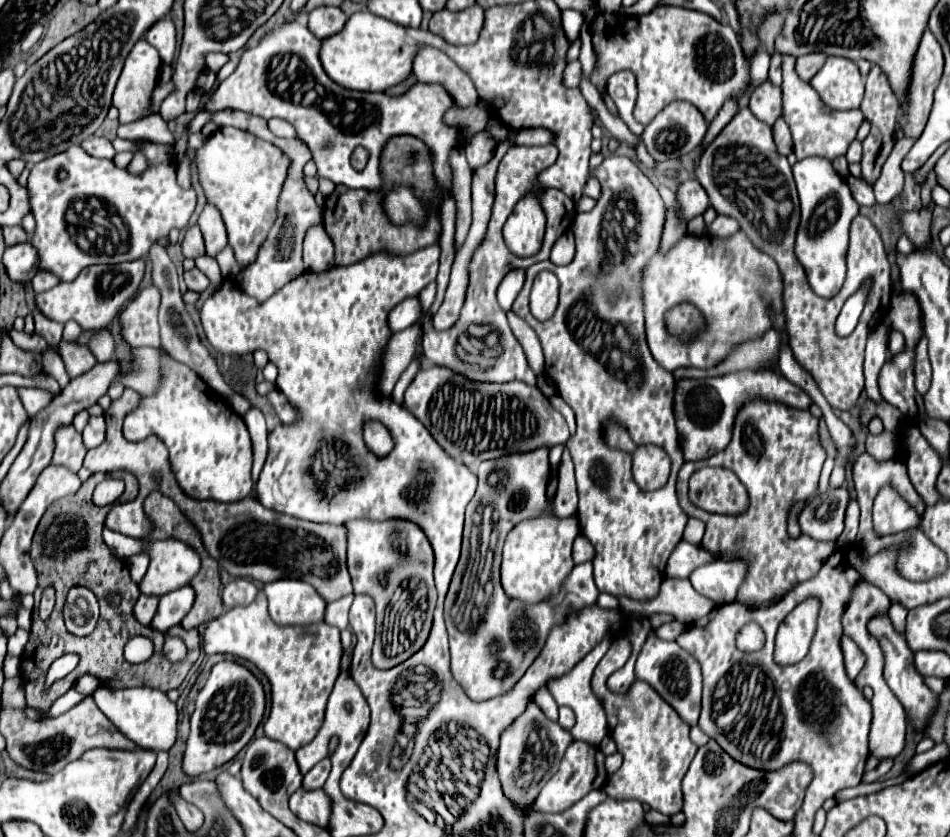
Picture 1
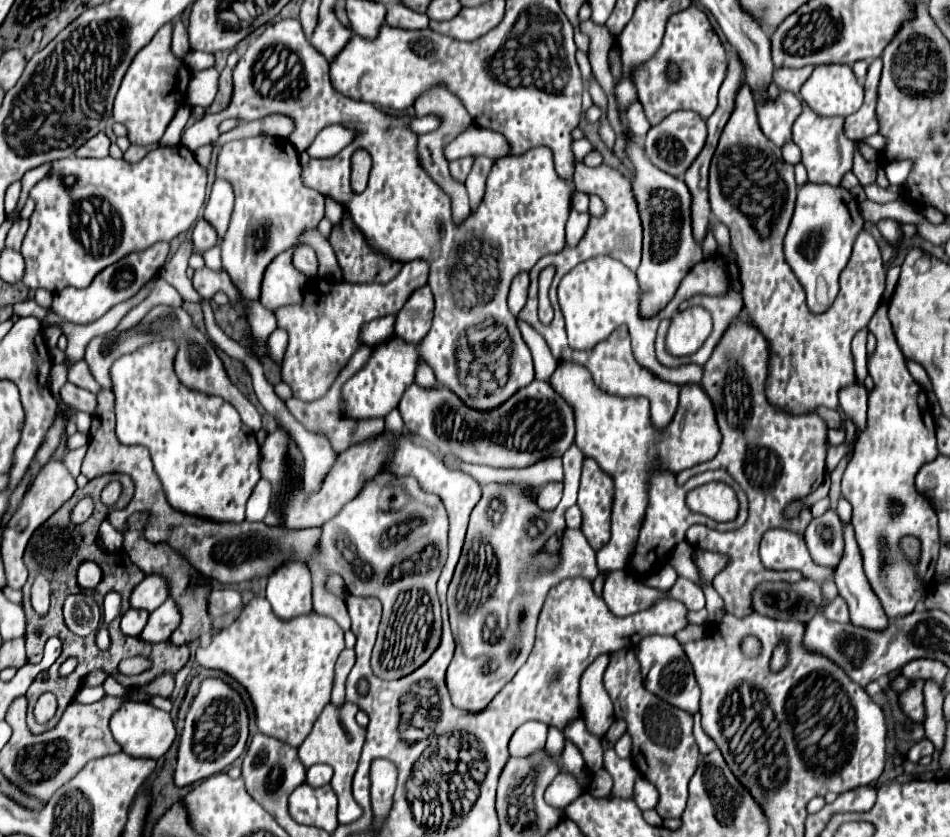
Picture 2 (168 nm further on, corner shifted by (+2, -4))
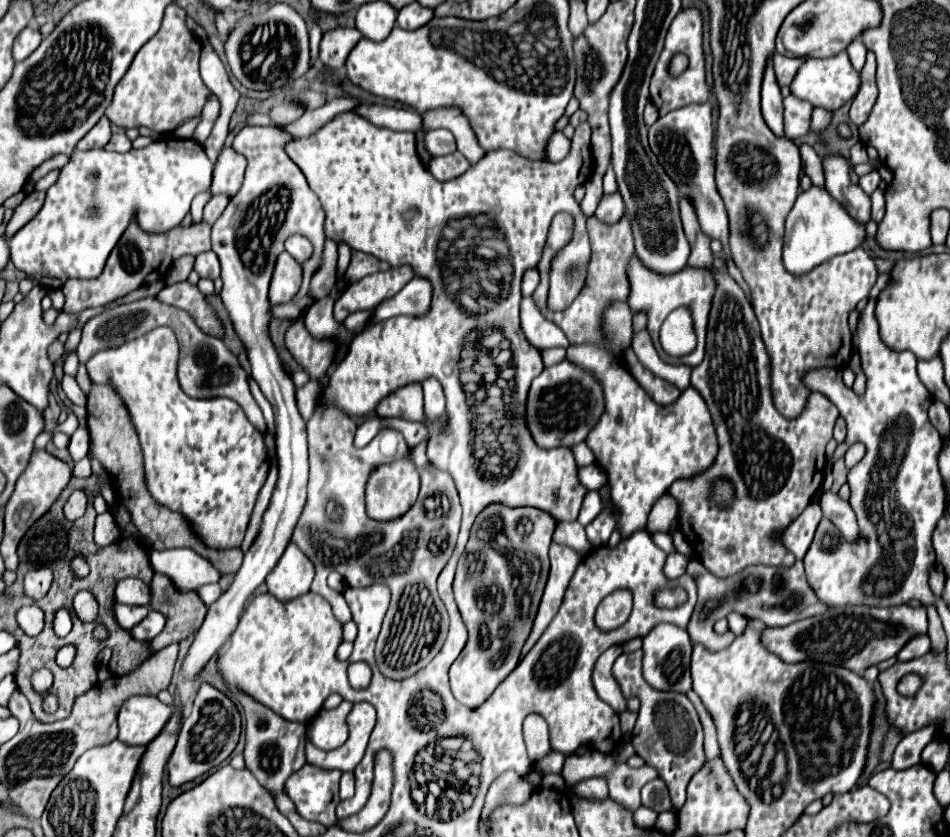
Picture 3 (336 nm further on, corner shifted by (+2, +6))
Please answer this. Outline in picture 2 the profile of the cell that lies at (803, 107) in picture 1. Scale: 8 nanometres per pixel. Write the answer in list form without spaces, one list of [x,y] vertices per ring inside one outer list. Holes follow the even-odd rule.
[[[804,104],[804,112],[798,116],[798,122],[794,122],[792,138],[794,144],[802,150],[802,164],[808,170],[808,178],[814,184],[830,184],[840,186],[842,176],[852,170],[852,154],[854,154],[854,142],[844,136],[844,118],[822,118],[816,112],[812,112]]]

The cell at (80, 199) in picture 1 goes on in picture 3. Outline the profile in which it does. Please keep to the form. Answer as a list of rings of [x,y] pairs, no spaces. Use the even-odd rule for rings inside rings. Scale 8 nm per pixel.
[[[166,138],[126,154],[114,154],[108,150],[76,150],[72,152],[70,162],[60,170],[56,184],[48,188],[40,212],[10,240],[12,262],[18,270],[26,272],[28,278],[48,290],[60,288],[70,278],[96,278],[102,274],[108,254],[118,244],[132,218],[136,218],[138,226],[146,232],[166,232],[184,220],[194,196],[198,192],[206,192],[210,182],[212,162],[196,140]]]

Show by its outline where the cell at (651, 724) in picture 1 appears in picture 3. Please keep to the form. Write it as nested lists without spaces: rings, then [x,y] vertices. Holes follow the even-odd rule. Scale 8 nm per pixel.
[[[642,650],[620,654],[614,662],[612,674],[624,694],[624,698],[638,698],[640,710],[638,720],[634,726],[632,744],[640,758],[646,760],[648,766],[658,770],[658,776],[666,782],[670,790],[672,806],[678,810],[682,808],[686,800],[686,786],[690,778],[702,768],[706,762],[704,750],[702,750],[702,726],[698,720],[698,714],[686,694],[678,692],[660,692],[654,690],[644,678],[642,678]]]

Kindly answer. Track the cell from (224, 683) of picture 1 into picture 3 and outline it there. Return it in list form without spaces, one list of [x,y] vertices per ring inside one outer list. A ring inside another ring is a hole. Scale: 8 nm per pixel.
[[[202,682],[192,712],[190,716],[184,718],[180,734],[178,734],[178,744],[168,760],[168,772],[170,772],[170,784],[180,786],[196,776],[202,776],[210,772],[212,768],[220,766],[236,748],[238,738],[240,738],[240,712],[236,704],[218,688],[214,688],[208,682]]]

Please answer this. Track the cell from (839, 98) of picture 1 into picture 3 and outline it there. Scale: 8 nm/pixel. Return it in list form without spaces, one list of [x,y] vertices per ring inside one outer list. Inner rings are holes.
[[[840,52],[838,56],[824,58],[824,60],[806,60],[802,68],[798,70],[798,76],[790,84],[790,90],[796,98],[808,100],[814,106],[826,108],[826,110],[838,110],[846,102],[850,102],[858,90],[860,90],[860,72],[854,70],[850,58],[846,52]]]

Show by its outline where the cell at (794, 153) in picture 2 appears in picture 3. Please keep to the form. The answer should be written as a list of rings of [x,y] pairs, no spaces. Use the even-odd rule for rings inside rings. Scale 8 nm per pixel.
[[[800,144],[800,156],[802,156],[802,166],[804,172],[810,176],[812,184],[816,186],[824,186],[824,172],[822,172],[822,162],[820,156],[816,154],[816,150],[810,144]]]

